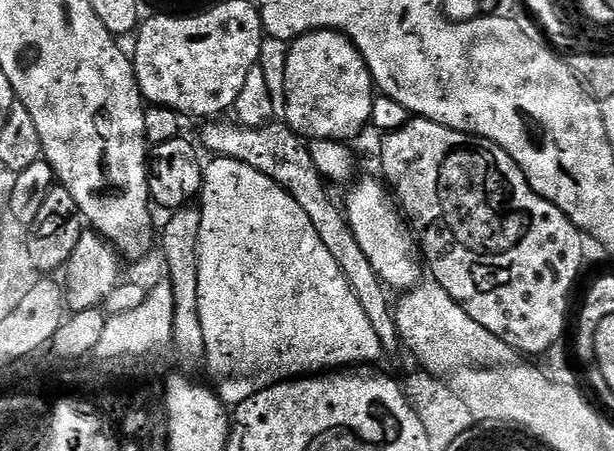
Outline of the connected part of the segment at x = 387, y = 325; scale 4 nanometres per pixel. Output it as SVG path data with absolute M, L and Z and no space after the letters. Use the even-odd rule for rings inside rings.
M223 121L208 122L206 124L208 127L203 131L203 143L212 151L210 154L215 157L241 161L245 165L265 173L265 177L269 177L277 185L281 185L281 189L285 189L291 194L293 201L297 201L297 205L301 205L301 209L305 209L305 217L309 217L309 221L313 221L313 229L317 229L317 237L321 237L325 249L329 249L333 261L337 261L341 273L349 281L357 301L361 301L361 309L365 309L365 317L369 317L369 325L373 325L373 333L377 333L377 341L381 341L384 352L390 353L390 351L400 350L401 340L395 320L393 299L387 296L389 291L381 276L373 269L373 265L369 265L369 257L365 257L365 249L361 249L361 244L357 242L357 237L349 225L344 208L340 204L338 207L331 200L331 195L327 192L329 184L317 169L317 165L313 165L311 149L305 142L304 136L297 134L292 127L287 126L286 122L283 121L272 121L259 128L244 127L235 121L231 121L231 123L219 122Z

